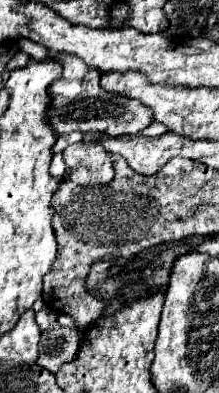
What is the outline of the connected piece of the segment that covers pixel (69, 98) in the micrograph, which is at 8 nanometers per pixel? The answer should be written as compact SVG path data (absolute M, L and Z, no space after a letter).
M70 54L70 72L64 72L58 80L54 80L54 94L50 94L48 122L54 128L54 134L60 136L68 132L102 132L108 136L134 136L150 126L154 116L150 114L148 106L142 106L142 102L126 98L122 94L106 92L98 80L98 70L86 66L82 58Z

